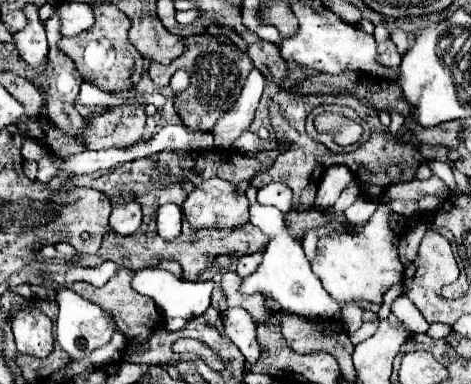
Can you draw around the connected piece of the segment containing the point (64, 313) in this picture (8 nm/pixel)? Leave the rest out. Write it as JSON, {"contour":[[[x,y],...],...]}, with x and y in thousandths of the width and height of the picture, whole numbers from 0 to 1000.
{"contour":[[[125,753],[121,758],[121,789],[125,789],[125,826],[121,826],[121,893],[130,898],[134,914],[151,924],[151,935],[176,935],[193,914],[219,904],[231,893],[244,862],[253,862],[240,815],[214,805],[210,794],[180,784],[163,763],[146,753]]]}

